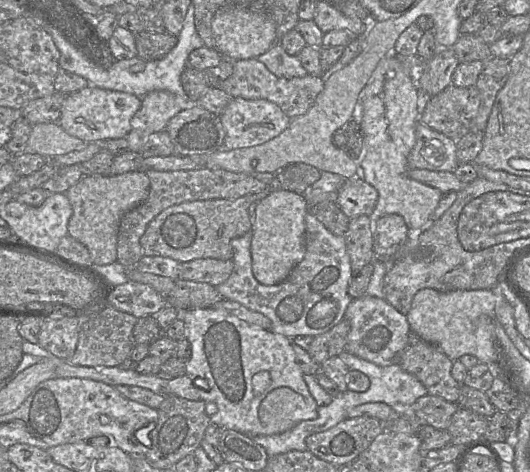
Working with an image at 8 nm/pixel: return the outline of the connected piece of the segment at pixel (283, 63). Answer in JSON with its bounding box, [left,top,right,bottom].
[258,42,308,78]

